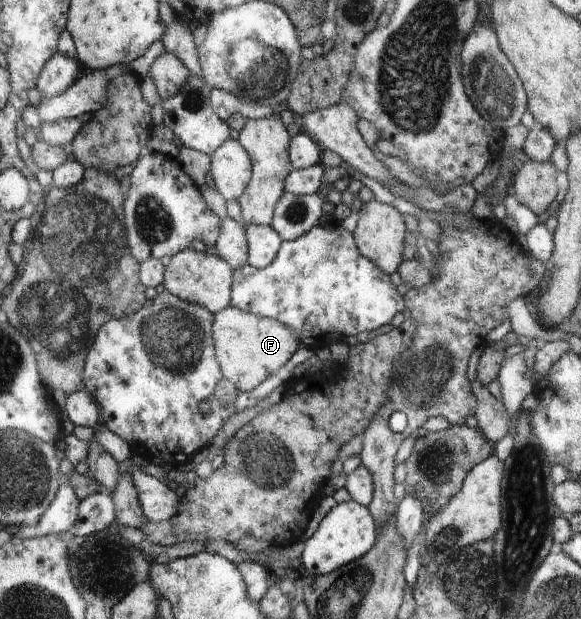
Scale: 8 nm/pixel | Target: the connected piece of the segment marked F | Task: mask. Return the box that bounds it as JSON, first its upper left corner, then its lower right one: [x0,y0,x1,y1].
[214,305,300,392]

